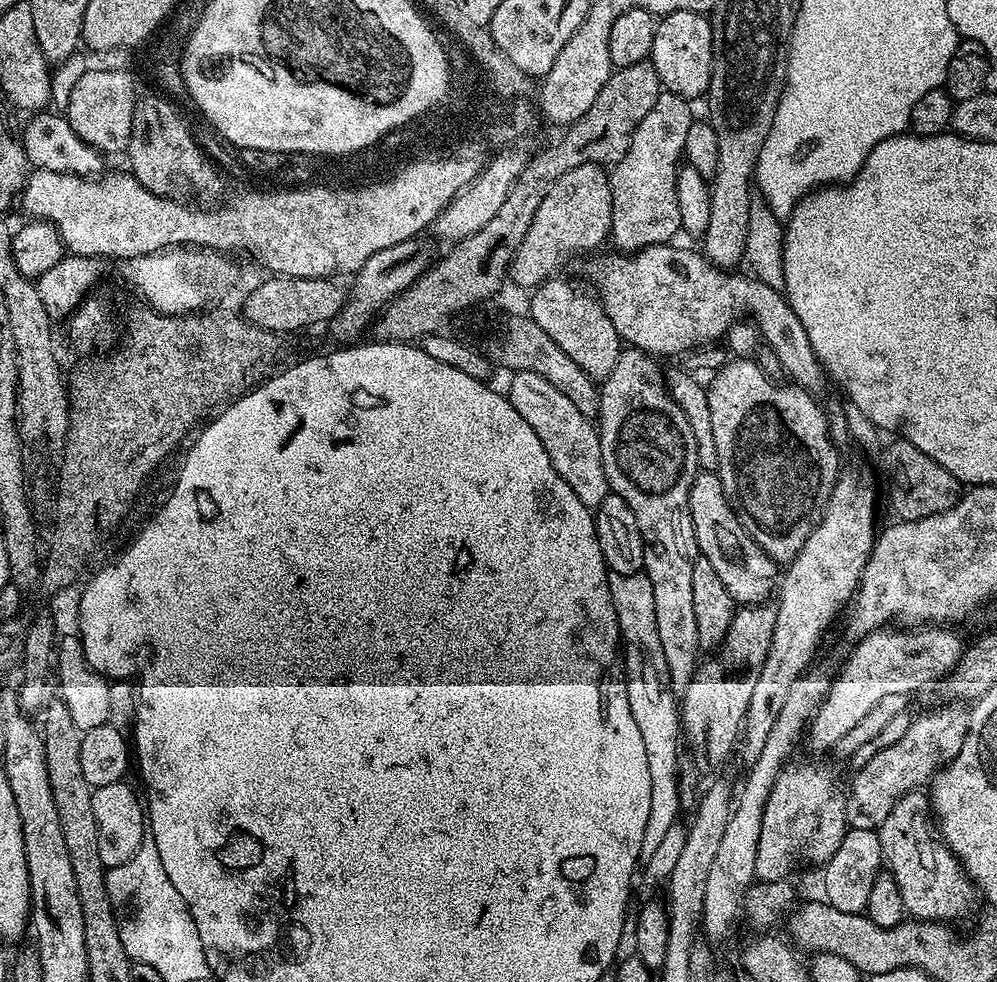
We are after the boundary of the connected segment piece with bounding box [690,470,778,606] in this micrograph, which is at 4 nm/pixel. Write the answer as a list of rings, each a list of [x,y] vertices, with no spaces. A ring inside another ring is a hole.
[[[697,471],[690,486],[690,518],[694,522],[694,538],[698,538],[701,557],[714,566],[722,586],[737,605],[751,606],[765,603],[768,595],[778,588],[778,565],[766,555],[746,534],[740,520],[732,511],[732,505],[720,487],[720,477],[716,472]]]

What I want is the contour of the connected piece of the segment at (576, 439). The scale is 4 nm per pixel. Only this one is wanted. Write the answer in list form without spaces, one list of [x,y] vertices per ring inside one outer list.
[[[518,372],[511,377],[506,395],[514,410],[530,422],[530,430],[538,434],[554,470],[578,494],[578,502],[587,508],[596,509],[610,494],[606,470],[602,466],[600,453],[600,433],[594,427],[593,421],[566,398],[566,394],[554,390],[546,378],[538,378],[533,372]]]

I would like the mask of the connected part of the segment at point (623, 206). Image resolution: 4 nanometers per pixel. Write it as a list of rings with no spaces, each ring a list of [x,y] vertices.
[[[667,90],[661,91],[658,102],[650,106],[650,114],[638,122],[632,135],[630,150],[611,169],[610,183],[612,185],[612,230],[611,243],[616,243],[621,253],[631,254],[641,248],[649,248],[655,244],[667,244],[675,241],[676,232],[681,231],[680,215],[678,214],[678,190],[676,189],[676,174],[682,164],[686,133],[694,119],[693,105],[683,100],[678,94]]]

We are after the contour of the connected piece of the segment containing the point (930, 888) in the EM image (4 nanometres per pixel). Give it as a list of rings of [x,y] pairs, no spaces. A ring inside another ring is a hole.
[[[923,791],[908,792],[902,798],[898,798],[894,810],[890,810],[890,814],[886,814],[886,822],[882,822],[878,835],[883,863],[886,865],[887,871],[891,872],[894,880],[898,882],[898,892],[902,894],[902,906],[911,919],[952,922],[950,920],[960,920],[975,910],[978,889],[965,872],[964,865],[956,859],[956,855],[945,845],[943,839],[938,838],[934,831],[932,803]]]

